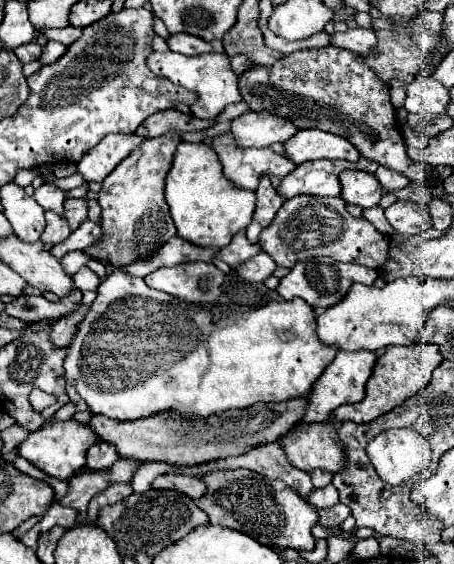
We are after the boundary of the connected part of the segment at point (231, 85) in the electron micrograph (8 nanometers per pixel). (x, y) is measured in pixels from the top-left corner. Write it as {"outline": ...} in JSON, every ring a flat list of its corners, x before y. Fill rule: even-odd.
{"outline":[[151,50,147,56,147,66,153,74,169,78,173,84,183,86,183,88,197,94,195,104,189,106,197,118,213,120,225,110,225,106,241,100,239,88,237,88,237,74,231,72,231,66,227,66,227,54,185,56,179,52,155,52,155,50]]}

